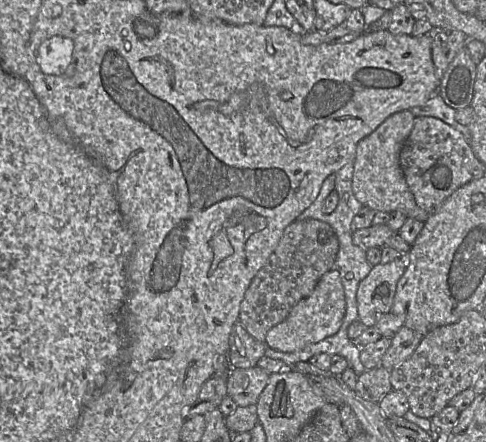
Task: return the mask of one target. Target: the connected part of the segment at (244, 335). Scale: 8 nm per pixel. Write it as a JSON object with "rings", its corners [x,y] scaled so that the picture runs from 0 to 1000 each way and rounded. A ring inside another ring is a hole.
{"rings":[[[488,726],[471,765],[475,837],[527,830],[531,817],[545,805],[545,778],[523,767]]]}

